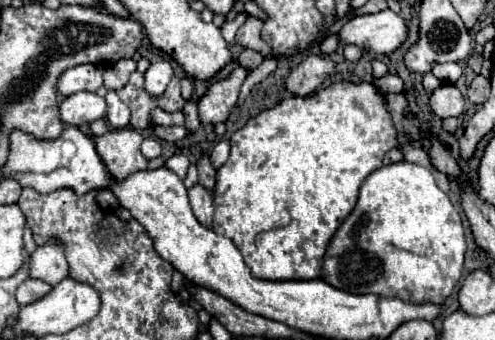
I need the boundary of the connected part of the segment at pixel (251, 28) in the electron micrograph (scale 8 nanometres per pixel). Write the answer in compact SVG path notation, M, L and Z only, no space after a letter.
M249 21L249 23L245 23L245 25L237 31L237 39L239 39L239 43L241 43L243 47L255 49L255 51L259 51L259 53L267 59L267 57L273 55L273 49L271 49L271 45L261 37L261 33L257 31L257 23L261 23L261 21Z

